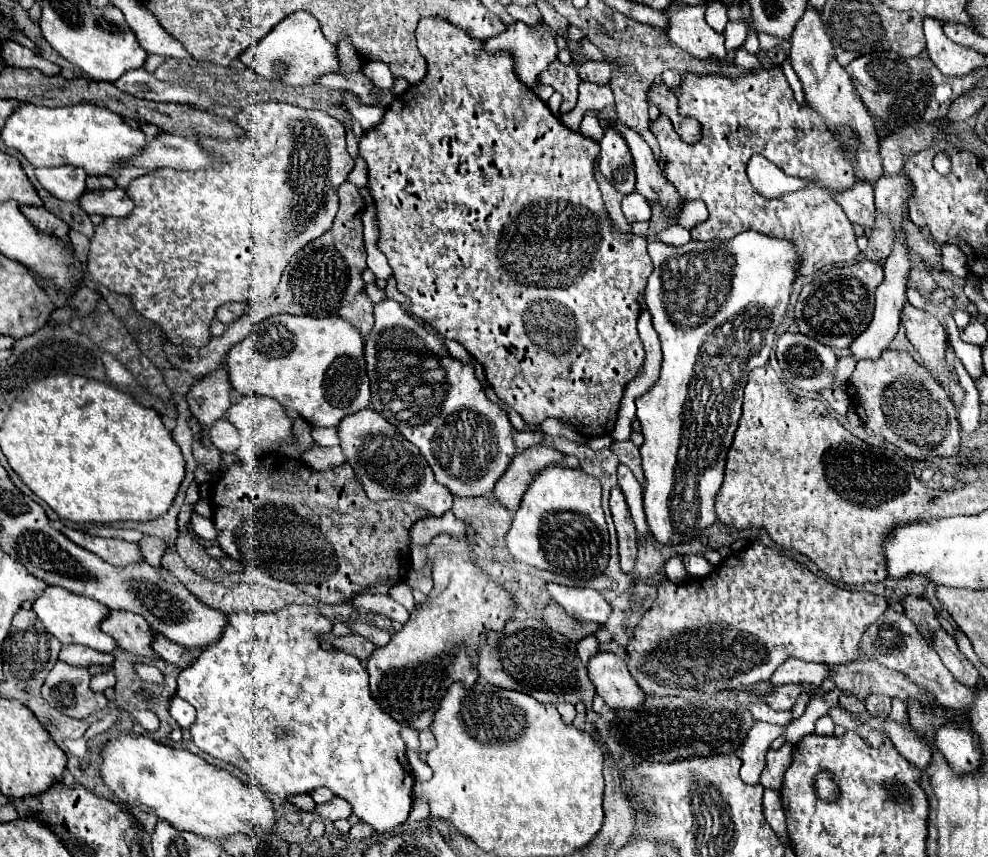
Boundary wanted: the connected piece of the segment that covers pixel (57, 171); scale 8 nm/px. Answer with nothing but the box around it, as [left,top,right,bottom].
[34,167,86,201]

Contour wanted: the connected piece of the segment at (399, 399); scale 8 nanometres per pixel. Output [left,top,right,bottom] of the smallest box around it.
[364,297,516,497]

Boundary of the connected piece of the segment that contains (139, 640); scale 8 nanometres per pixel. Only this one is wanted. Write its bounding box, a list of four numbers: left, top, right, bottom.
[102,611,158,659]

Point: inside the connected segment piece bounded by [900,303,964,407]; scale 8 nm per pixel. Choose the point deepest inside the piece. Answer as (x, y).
(925, 332)

